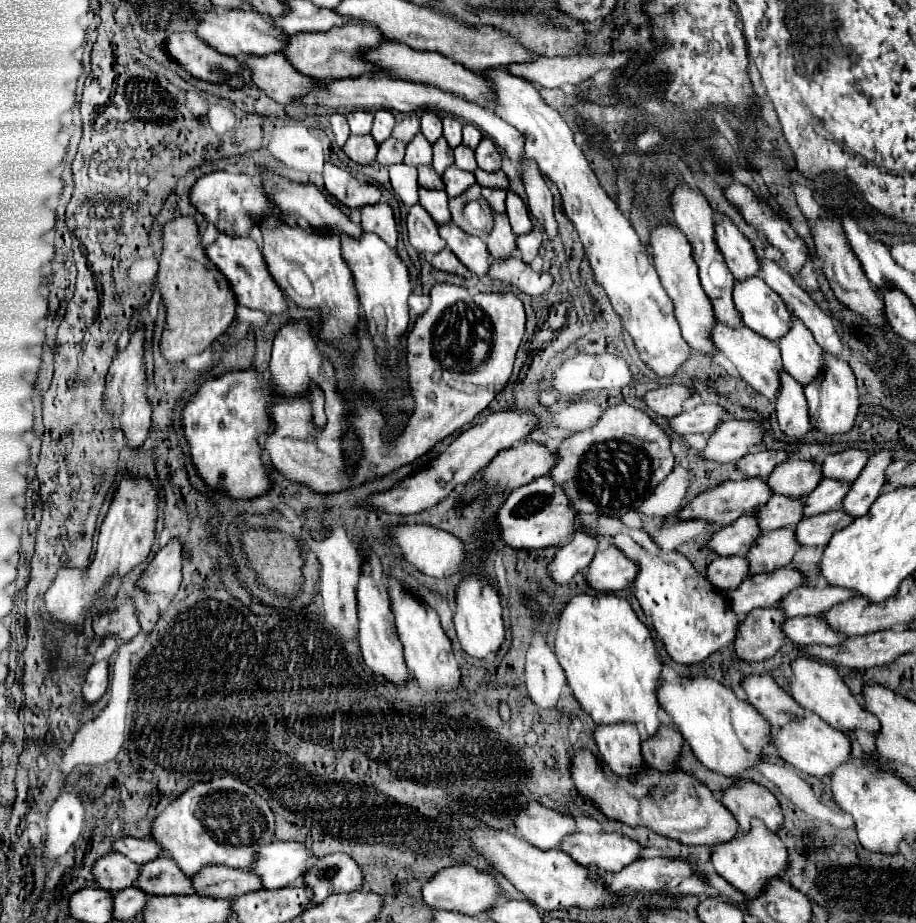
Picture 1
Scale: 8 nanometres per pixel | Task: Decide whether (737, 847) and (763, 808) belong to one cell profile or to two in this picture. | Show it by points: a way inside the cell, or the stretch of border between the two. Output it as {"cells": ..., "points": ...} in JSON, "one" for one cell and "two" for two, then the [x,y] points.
{"cells":"two","points":[[739,831],[748,832],[748,830],[751,828],[751,819],[753,817],[758,817],[767,826],[767,829],[776,832]]}

